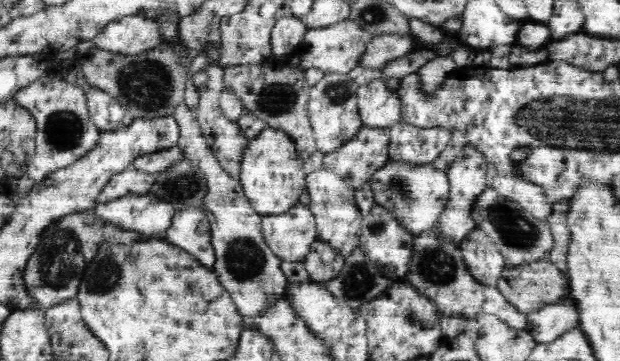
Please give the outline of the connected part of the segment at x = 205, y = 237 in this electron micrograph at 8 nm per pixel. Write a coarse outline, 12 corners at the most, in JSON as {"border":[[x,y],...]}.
{"border":[[201,207],[176,211],[166,242],[214,266],[210,222]]}

